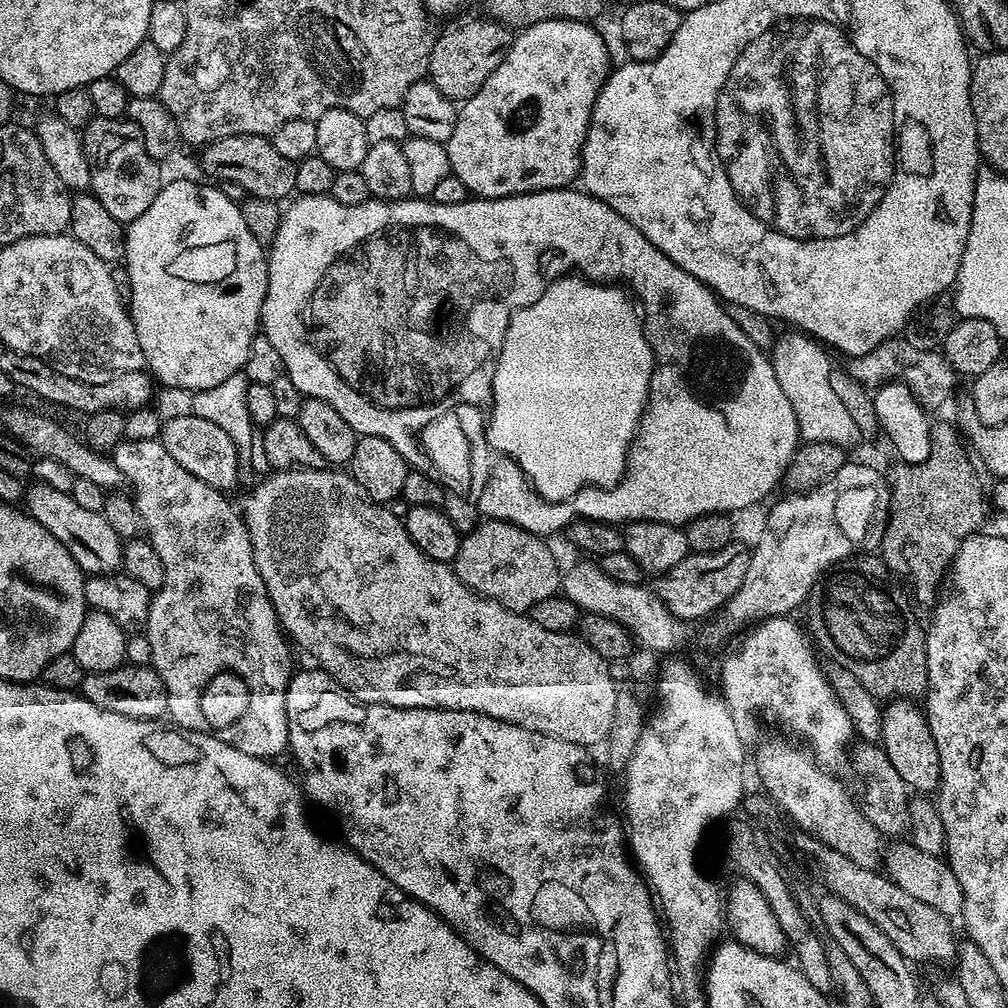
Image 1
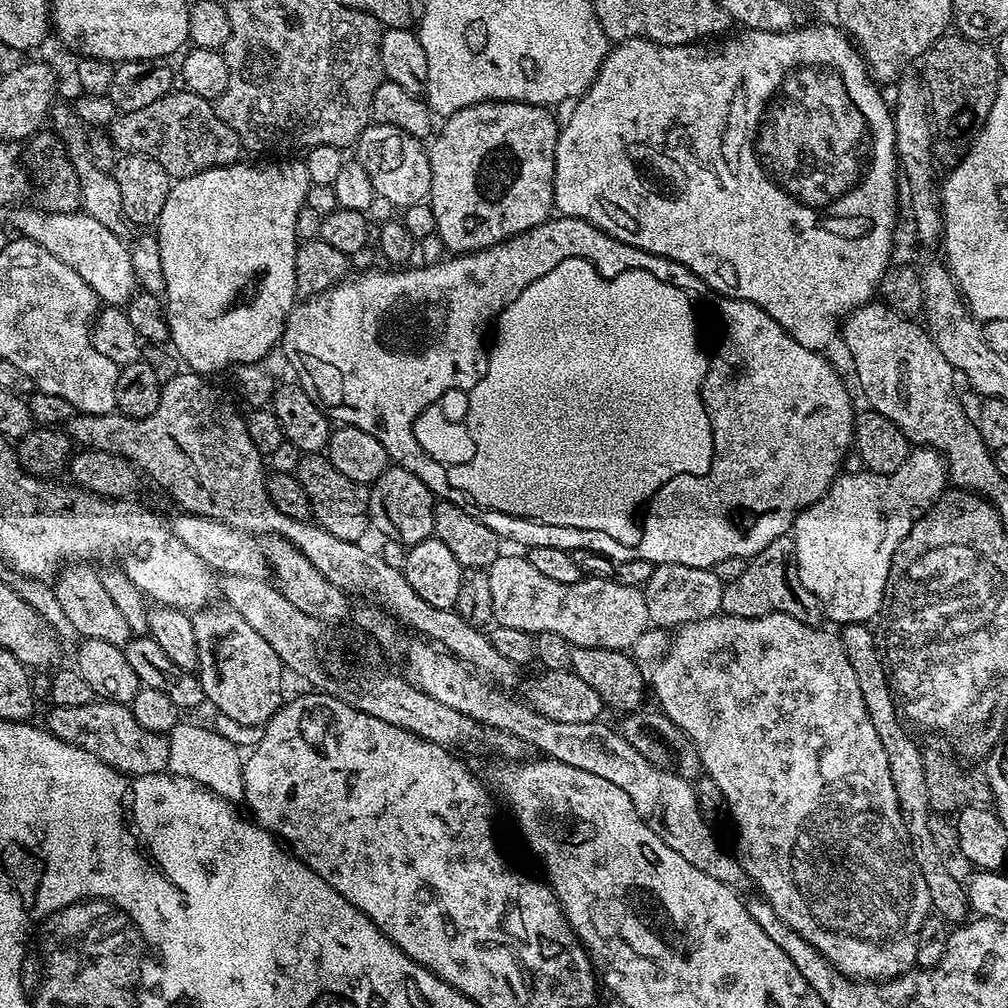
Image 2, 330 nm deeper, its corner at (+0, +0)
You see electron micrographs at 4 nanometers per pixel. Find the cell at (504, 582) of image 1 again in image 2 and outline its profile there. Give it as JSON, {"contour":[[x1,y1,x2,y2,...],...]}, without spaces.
{"contour":[[502,554,486,571,490,578,490,599,494,602,492,618,496,624,514,626,518,630,526,630,533,634,537,632,562,634,568,639,568,643,575,647,605,648,615,652,632,650,638,638,650,628,646,598,641,589,622,586,618,582,610,582,597,576,588,576,569,584,554,582,550,578,545,578,539,570,534,570,534,566,530,566,530,562,523,555]]}

